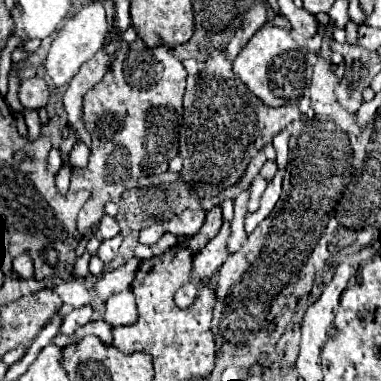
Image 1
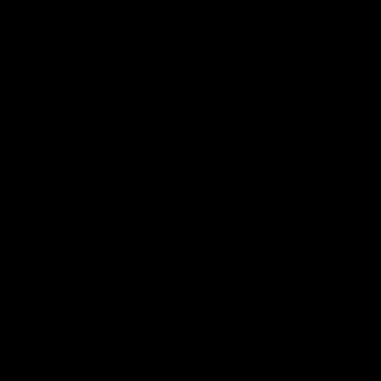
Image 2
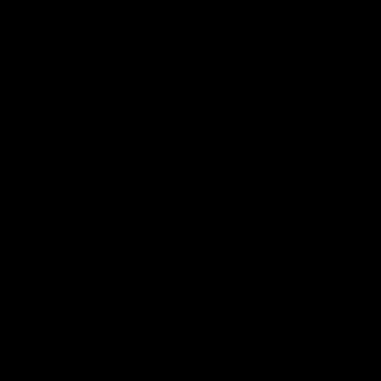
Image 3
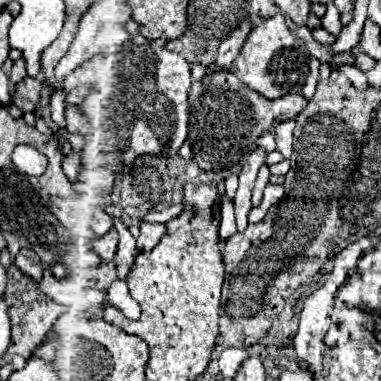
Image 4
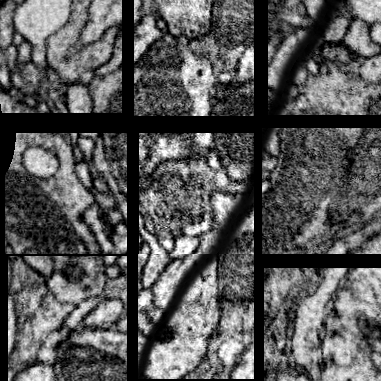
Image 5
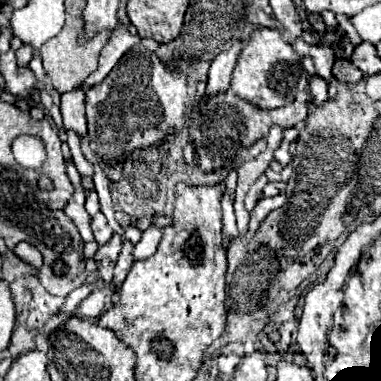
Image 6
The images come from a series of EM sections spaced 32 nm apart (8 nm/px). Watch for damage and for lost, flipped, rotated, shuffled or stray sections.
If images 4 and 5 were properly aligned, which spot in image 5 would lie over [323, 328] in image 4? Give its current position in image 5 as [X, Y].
[319, 338]

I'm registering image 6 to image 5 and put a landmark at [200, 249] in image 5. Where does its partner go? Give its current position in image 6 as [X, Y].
[165, 244]

